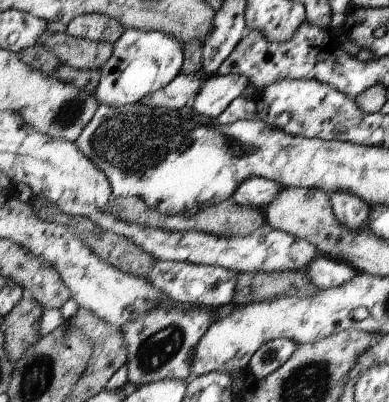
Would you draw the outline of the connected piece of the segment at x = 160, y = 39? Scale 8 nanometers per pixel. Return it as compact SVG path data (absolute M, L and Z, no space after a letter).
M124 28L123 35L113 44L111 59L101 69L102 74L99 85L94 91L95 99L97 99L99 106L111 105L113 107L113 105L117 105L119 107L137 103L139 99L144 98L146 95L169 85L181 73L183 60L183 46L173 36L160 31L139 31L137 29Z

